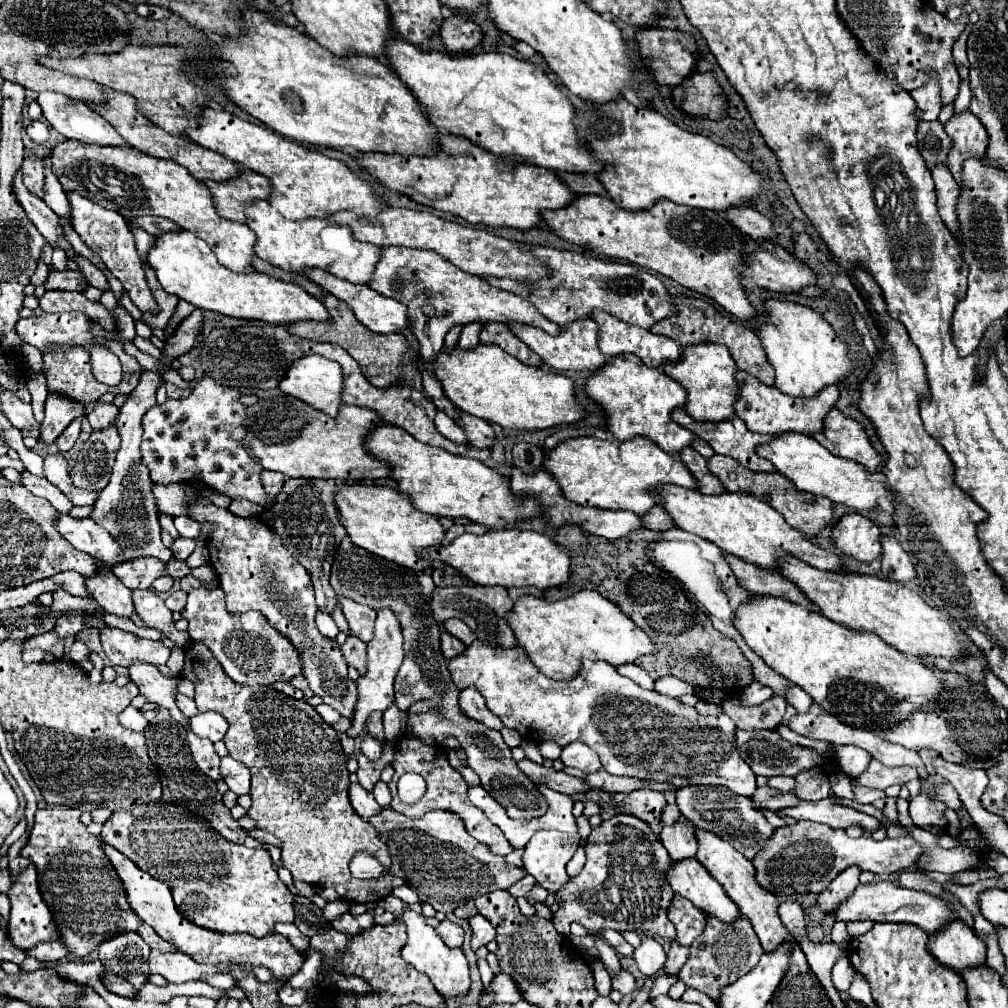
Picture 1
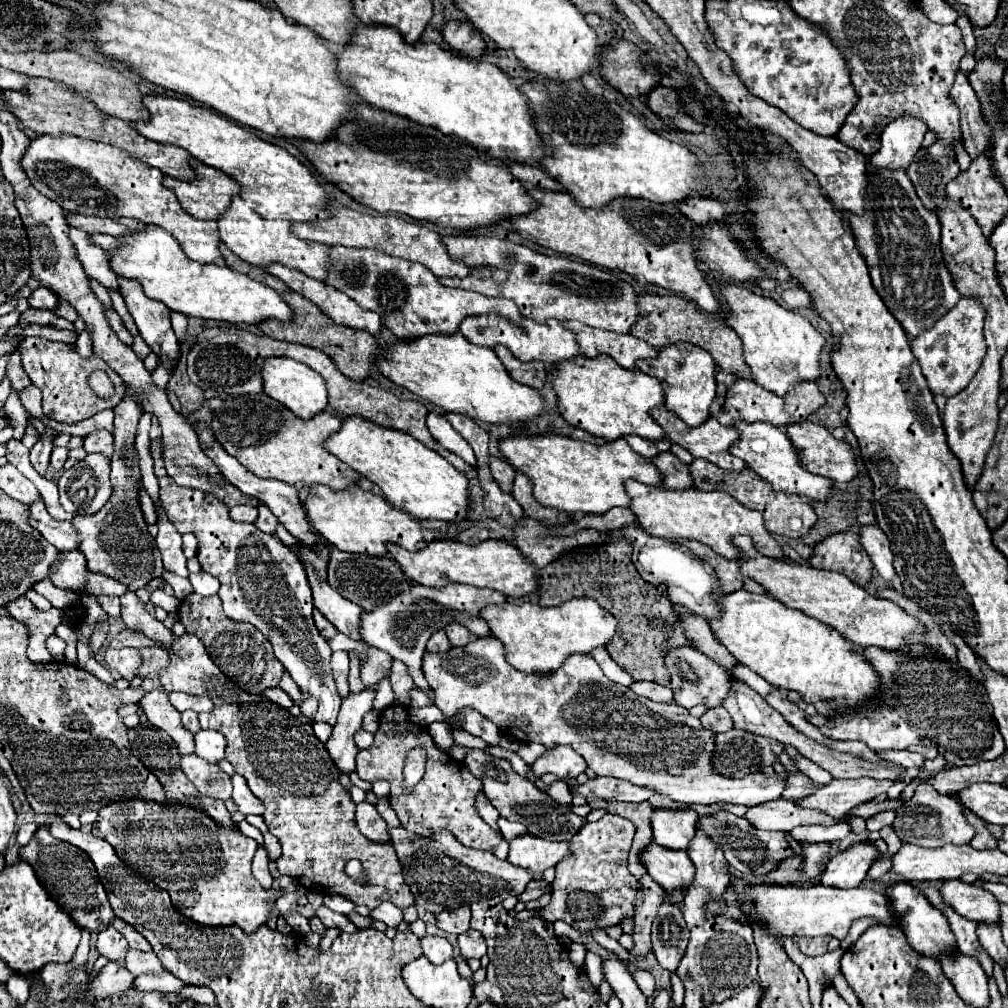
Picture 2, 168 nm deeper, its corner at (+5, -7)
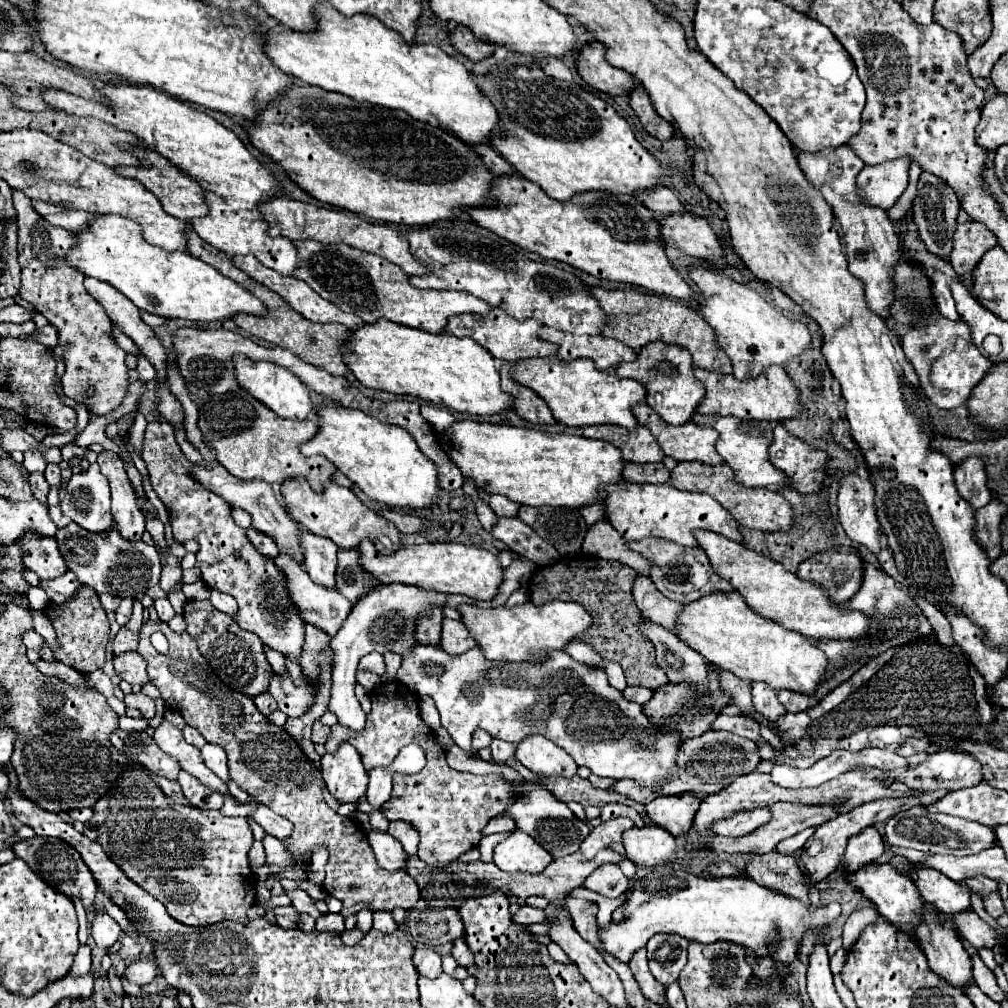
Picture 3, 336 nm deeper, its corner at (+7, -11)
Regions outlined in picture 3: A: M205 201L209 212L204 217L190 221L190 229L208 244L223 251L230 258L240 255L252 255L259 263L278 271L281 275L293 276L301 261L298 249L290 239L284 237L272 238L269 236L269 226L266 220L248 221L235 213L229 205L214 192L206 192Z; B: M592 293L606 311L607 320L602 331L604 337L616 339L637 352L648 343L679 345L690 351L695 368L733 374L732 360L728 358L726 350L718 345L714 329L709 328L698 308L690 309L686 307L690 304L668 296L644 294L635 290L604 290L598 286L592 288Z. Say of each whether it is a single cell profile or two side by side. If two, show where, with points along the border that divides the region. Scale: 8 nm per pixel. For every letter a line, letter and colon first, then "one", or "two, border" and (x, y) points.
A: one
B: one

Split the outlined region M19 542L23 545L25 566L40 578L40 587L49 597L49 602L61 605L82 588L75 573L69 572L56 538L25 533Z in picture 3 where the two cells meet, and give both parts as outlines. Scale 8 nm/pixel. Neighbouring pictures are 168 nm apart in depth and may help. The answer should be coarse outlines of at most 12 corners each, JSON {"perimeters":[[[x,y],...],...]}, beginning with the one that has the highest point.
{"perimeters":[[[25,533],[25,566],[40,580],[69,572],[56,538]],[[74,572],[39,584],[55,605],[82,588]]]}

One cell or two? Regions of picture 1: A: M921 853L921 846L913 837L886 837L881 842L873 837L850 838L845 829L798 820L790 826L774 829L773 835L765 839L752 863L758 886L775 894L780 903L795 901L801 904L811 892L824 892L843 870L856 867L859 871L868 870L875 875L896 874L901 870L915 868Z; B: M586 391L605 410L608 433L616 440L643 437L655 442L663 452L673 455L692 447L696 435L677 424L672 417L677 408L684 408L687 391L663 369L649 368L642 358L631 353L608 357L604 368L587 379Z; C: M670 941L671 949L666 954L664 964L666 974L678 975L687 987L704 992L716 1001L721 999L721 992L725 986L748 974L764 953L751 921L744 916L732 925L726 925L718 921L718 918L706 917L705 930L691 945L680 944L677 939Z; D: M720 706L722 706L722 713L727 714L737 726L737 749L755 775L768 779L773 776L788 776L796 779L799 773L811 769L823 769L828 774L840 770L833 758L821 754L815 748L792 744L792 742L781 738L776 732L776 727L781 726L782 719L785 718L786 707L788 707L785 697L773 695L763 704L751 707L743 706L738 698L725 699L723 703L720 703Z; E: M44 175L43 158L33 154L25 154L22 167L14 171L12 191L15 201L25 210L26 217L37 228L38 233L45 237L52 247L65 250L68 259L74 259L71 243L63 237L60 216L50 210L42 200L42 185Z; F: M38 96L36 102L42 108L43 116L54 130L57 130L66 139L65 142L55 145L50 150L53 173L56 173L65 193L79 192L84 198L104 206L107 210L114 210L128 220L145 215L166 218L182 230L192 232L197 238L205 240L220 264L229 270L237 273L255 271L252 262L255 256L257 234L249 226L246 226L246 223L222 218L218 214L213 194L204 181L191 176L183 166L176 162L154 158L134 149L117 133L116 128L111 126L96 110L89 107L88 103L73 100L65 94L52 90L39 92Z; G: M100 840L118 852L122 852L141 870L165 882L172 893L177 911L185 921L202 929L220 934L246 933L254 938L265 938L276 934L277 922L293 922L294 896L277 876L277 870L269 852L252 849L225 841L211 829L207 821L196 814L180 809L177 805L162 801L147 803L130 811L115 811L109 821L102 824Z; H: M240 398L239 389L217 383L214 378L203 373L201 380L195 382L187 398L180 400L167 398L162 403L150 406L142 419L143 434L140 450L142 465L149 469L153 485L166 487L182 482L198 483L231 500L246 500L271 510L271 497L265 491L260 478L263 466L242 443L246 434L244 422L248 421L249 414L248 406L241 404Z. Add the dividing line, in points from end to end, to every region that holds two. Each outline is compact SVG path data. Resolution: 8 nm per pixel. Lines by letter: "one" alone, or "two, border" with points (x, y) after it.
A: one
B: one
C: two, border (690, 945), (689, 953), (678, 970), (678, 974)
D: two, border (738, 729), (757, 729), (775, 729)
E: two, border (21, 168), (23, 183), (41, 198)
F: two, border (66, 139), (74, 139), (95, 145), (118, 145), (133, 149)
G: one
H: one

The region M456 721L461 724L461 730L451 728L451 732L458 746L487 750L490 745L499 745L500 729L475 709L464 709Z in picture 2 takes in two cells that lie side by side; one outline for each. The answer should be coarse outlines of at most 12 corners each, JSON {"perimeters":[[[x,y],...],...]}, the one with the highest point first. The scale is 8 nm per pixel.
{"perimeters":[[[466,708],[456,721],[461,730],[497,746],[501,732],[492,721]],[[451,728],[458,746],[487,750],[486,741],[467,731]]]}

